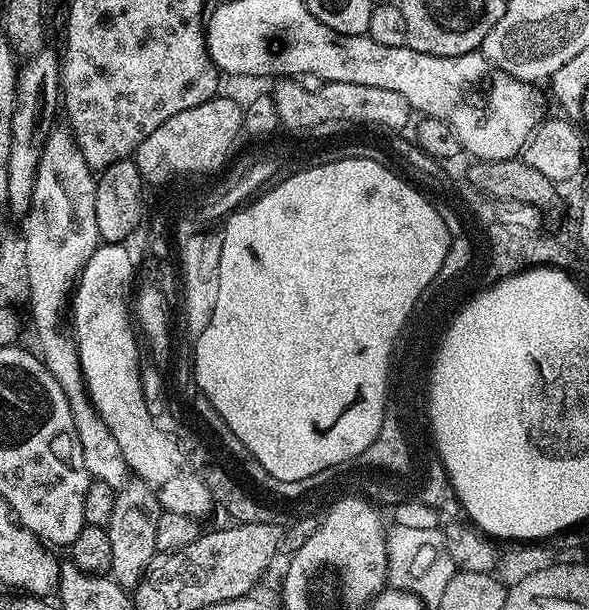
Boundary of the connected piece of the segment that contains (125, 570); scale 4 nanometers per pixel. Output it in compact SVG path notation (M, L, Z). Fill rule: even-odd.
M130 480L116 492L114 513L110 515L107 532L110 538L112 566L110 577L123 590L132 592L140 583L140 577L146 572L150 560L158 551L158 516L162 507L158 496L145 482Z

